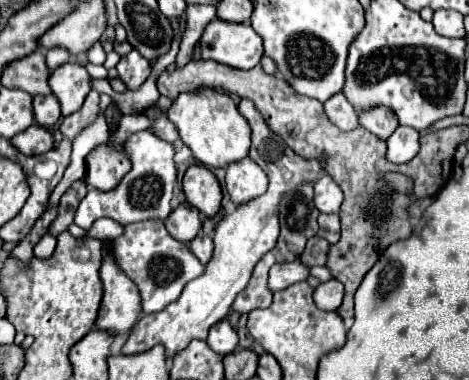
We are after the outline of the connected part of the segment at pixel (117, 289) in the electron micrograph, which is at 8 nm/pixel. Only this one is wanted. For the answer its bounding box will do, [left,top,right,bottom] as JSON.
[95,242,141,334]

